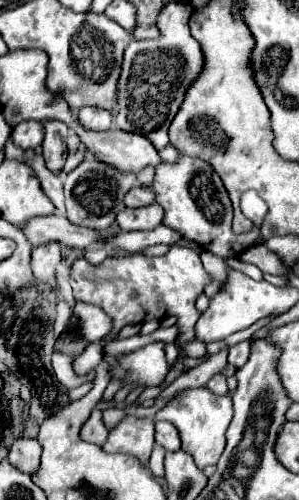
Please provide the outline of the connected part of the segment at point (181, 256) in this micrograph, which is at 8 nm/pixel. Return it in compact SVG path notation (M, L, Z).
M171 245L169 251L161 257L143 257L143 255L127 259L107 257L99 267L93 267L87 259L79 257L73 263L69 277L75 301L101 307L113 319L115 331L121 331L125 325L161 321L165 317L175 315L177 317L175 326L179 329L179 335L174 342L178 357L171 367L177 365L178 359L187 357L183 347L195 339L193 323L199 315L195 309L195 299L197 295L203 293L207 281L209 275L201 265L199 253L191 247L181 245Z

